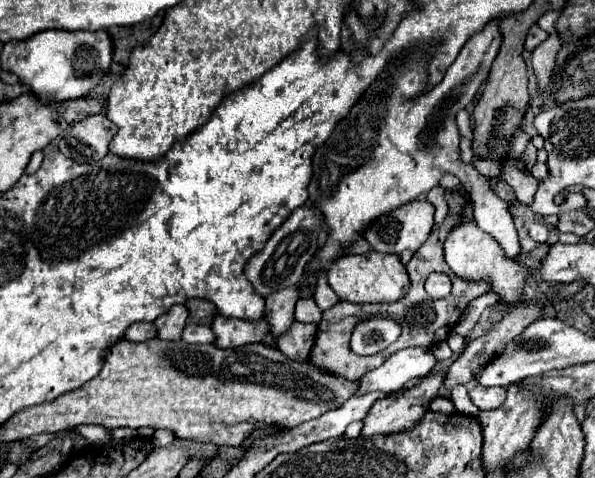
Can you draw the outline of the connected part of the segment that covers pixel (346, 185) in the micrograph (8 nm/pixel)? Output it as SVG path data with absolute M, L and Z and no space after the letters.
M492 19L464 43L456 61L444 71L442 81L436 85L430 83L428 45L418 43L408 47L386 65L378 79L352 105L350 113L336 123L330 137L316 147L308 199L324 215L328 239L308 263L300 291L312 291L310 279L326 271L332 259L342 257L350 245L362 239L364 231L378 217L420 199L434 189L446 173L456 175L468 191L474 203L474 221L482 231L486 229L494 235L494 239L502 243L506 255L516 259L520 243L508 203L490 189L488 179L478 173L474 165L462 161L458 149L460 133L456 127L456 113L472 103L480 85L488 79L500 43L502 33L498 29L498 19Z

